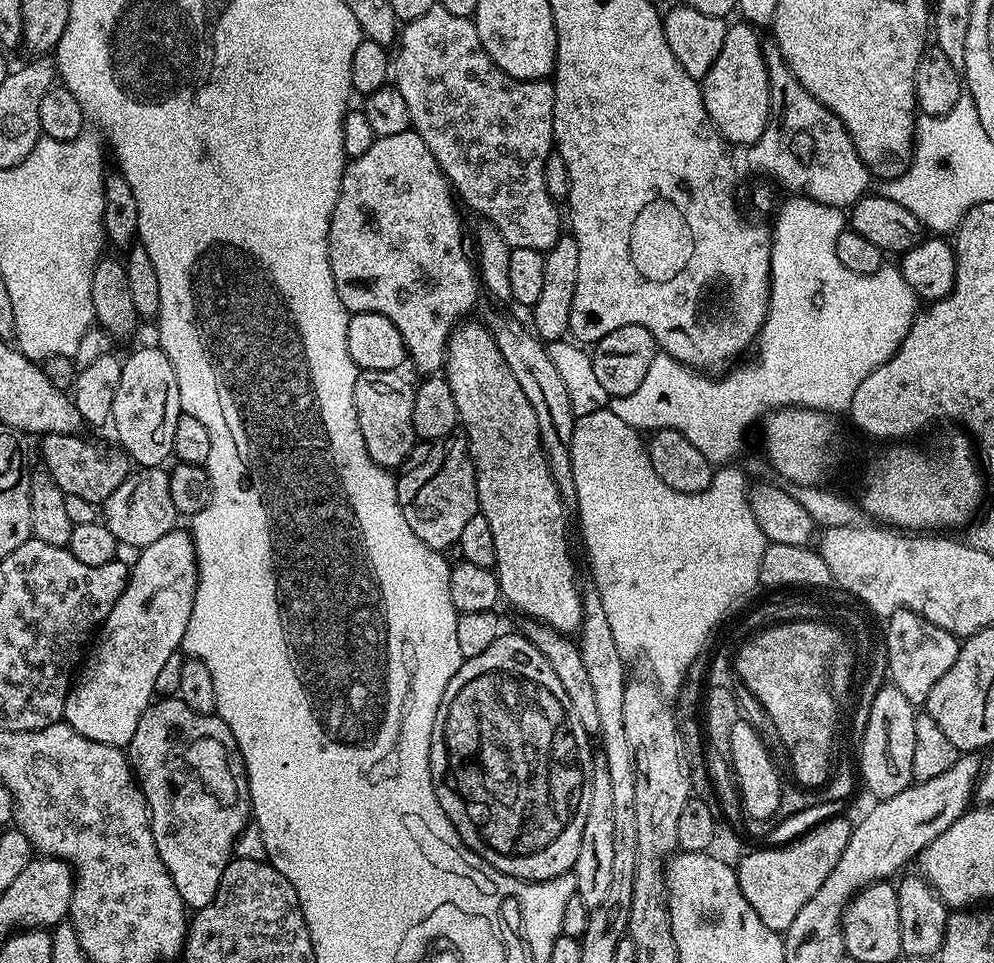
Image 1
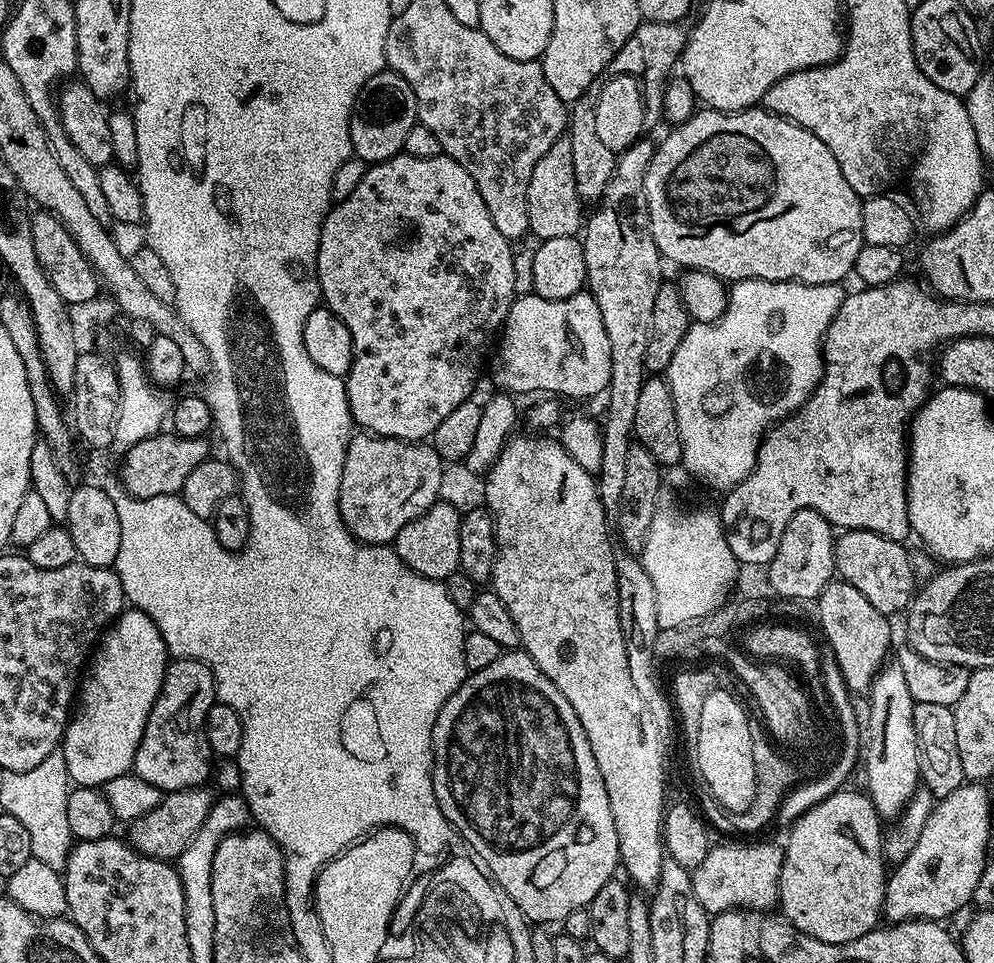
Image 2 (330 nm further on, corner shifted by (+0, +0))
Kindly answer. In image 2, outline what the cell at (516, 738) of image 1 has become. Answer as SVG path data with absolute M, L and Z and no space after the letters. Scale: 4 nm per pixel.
M523 650L501 651L499 658L491 666L486 666L486 670L471 673L442 706L438 722L434 722L432 735L432 781L438 806L442 806L442 814L446 814L448 821L456 828L457 837L467 842L478 857L479 863L487 869L492 879L502 886L502 890L506 890L516 909L529 921L548 926L551 925L551 920L562 922L574 910L587 908L592 903L594 894L598 894L598 890L602 890L602 886L606 886L606 882L613 879L621 867L618 830L614 830L610 798L606 794L598 762L594 762L594 750L590 750L586 730L582 730L582 722L578 722L574 706L566 702L558 686L554 686L554 682L550 682L550 678L542 674L540 667Z

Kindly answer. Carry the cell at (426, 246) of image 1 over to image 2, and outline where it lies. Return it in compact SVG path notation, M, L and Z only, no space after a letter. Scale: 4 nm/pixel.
M401 154L381 164L371 165L353 194L329 208L320 231L316 277L320 283L323 303L334 314L338 314L338 318L346 322L346 330L350 330L352 369L344 380L344 394L353 425L357 429L385 440L424 442L438 430L438 426L442 426L442 422L453 410L458 410L458 406L473 395L472 387L476 384L484 351L501 331L510 306L517 297L514 288L514 260L513 245L498 231L498 226L494 226L494 218L490 218L490 210L486 210L486 202L482 202L482 194L478 194L474 178L466 174L461 164L443 154L434 158L414 158Z

